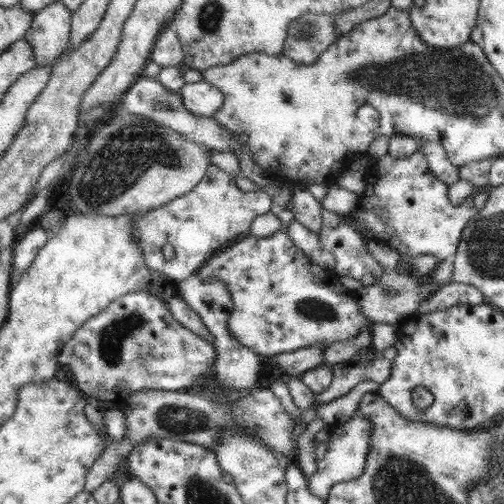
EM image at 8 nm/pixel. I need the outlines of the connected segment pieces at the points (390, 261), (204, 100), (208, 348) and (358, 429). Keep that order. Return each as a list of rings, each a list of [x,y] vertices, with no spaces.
[[[370,239],[366,242],[366,248],[370,252],[370,256],[384,268],[383,274],[373,284],[363,285],[358,290],[354,290],[354,296],[357,297],[360,311],[373,323],[393,324],[398,327],[408,318],[418,313],[420,304],[424,304],[428,298],[432,298],[434,292],[443,288],[443,284],[436,284],[436,282],[430,282],[430,284],[416,282],[407,271],[401,270],[398,252],[387,246],[386,243]]]
[[[204,80],[185,82],[179,90],[186,108],[195,115],[211,117],[222,106],[224,95],[220,89]]]
[[[140,290],[118,297],[100,314],[86,320],[57,357],[59,365],[70,367],[76,387],[90,398],[86,404],[105,411],[119,407],[136,391],[186,392],[212,375],[216,350],[214,344],[174,319],[162,297]]]
[[[358,410],[345,422],[338,422],[330,426],[328,441],[317,442],[314,445],[314,456],[316,456],[318,468],[307,479],[310,492],[314,493],[314,496],[326,500],[330,494],[330,488],[334,484],[344,483],[362,476],[366,458],[370,452],[370,436],[372,436],[372,422]]]

